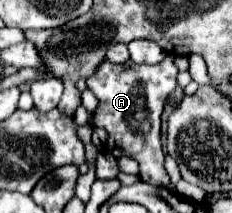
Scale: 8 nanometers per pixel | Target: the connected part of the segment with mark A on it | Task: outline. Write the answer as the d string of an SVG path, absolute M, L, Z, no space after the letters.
M167 56L159 64L113 64L105 60L93 76L87 78L87 86L97 96L99 106L93 112L93 126L103 128L121 154L131 156L141 166L141 178L153 186L167 186L169 174L163 168L161 148L161 114L169 94L177 88L177 68L173 56Z

